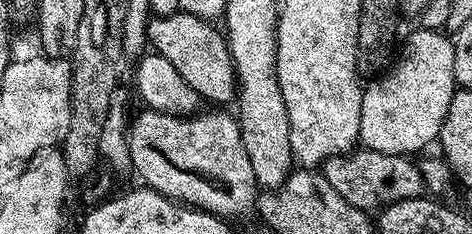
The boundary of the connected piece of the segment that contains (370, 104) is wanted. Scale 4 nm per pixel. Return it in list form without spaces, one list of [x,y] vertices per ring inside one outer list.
[[[415,28],[415,33],[406,37],[406,46],[401,46],[400,56],[391,64],[385,73],[373,78],[363,88],[360,103],[361,144],[368,149],[384,151],[388,155],[401,158],[402,153],[421,154],[425,145],[439,140],[442,124],[448,115],[448,107],[456,92],[454,80],[454,42],[445,32],[437,29]]]

